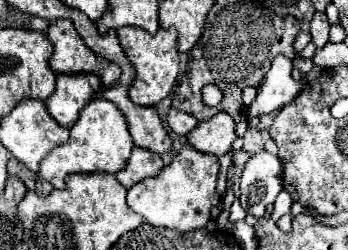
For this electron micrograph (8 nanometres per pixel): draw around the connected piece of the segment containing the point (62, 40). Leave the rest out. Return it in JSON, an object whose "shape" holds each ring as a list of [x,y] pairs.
{"shape":[[[54,20],[46,30],[54,46],[50,68],[58,74],[96,74],[110,88],[120,78],[118,64],[94,54],[78,36],[72,20]]]}

